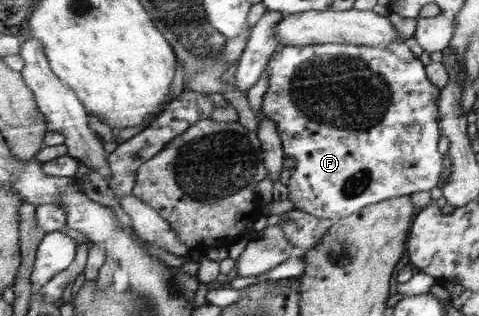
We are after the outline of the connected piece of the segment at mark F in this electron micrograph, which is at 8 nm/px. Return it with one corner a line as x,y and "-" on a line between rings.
405,41
394,42
388,46
388,48
374,48
368,46
356,46
356,45
340,45
340,44
324,44
318,46
307,46
307,47
289,47
284,46
280,50
276,50
272,57
269,59
269,63
267,66
267,73
270,74
268,78
268,90
264,94
263,102
261,104
262,111
267,115
267,118
270,118
272,121
276,122
277,132
279,133
282,145
283,152
285,153
286,158
296,159
296,167
294,167
291,171
291,177
289,179
289,183
286,187
288,187
288,198
294,204
296,210
302,210
314,217
320,219
331,219
333,221
337,221
342,219
343,217
348,217
354,214
357,214
358,211
364,209
366,206
372,206
374,204
383,202
385,199
397,198
399,195
406,195
416,193
418,191
430,191
430,189
434,189
434,187
438,187
440,185
440,175
442,175
442,171
444,171
444,155
438,151
438,137
440,137
440,127
438,127
438,121
436,121
436,117
438,117
438,109
436,109
436,97
439,97
438,91
439,87
436,87
432,80
426,79
426,72
428,69
424,69
424,65
414,57
414,53
410,51
408,45
406,45

